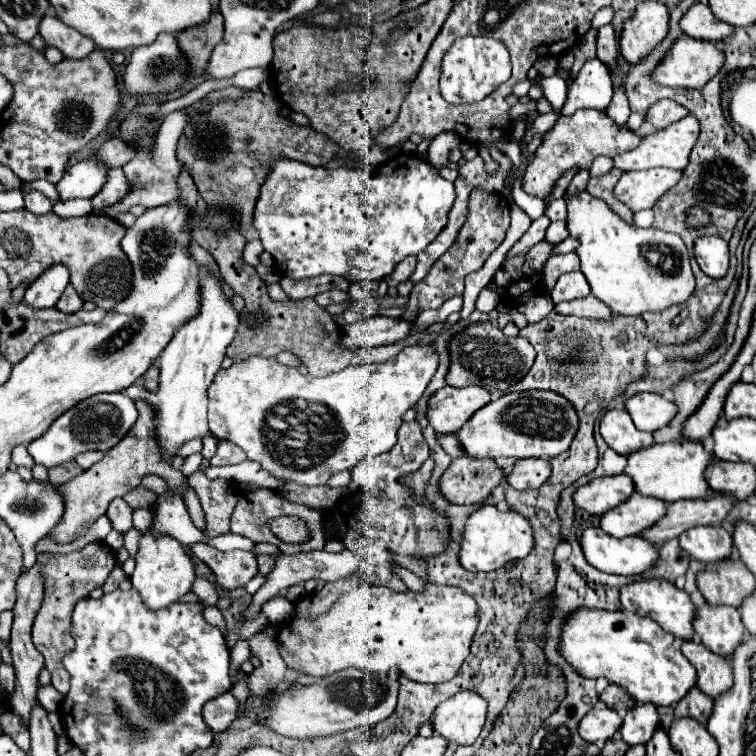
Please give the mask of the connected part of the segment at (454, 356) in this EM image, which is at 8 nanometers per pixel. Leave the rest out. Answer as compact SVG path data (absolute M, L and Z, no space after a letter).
M474 323L464 327L460 333L450 335L450 369L446 373L446 383L452 387L466 385L484 385L494 399L506 393L512 383L518 383L532 367L536 351L532 343L520 335L504 337L498 327L492 323Z

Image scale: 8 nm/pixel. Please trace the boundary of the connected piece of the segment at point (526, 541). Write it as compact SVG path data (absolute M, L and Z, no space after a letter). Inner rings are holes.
M482 505L466 519L460 541L458 563L468 571L492 571L504 567L512 559L522 559L532 551L532 547L534 547L532 527L524 517L520 517L520 513L498 511L492 505Z

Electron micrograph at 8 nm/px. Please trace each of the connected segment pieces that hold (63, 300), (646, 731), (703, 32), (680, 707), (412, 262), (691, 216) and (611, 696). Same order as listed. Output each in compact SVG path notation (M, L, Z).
M68 285L68 287L64 289L62 297L60 297L58 303L56 303L56 307L58 307L60 311L64 311L64 313L76 313L76 311L82 309L82 305L84 305L84 301L80 299L80 295L74 291L72 285Z
M642 703L642 705L632 707L626 713L618 729L618 735L624 743L638 745L638 743L646 743L658 725L660 725L660 717L658 717L656 707L652 703Z
M694 3L680 19L680 29L694 39L702 39L702 41L712 41L718 43L720 39L728 37L734 27L728 23L718 21L710 7L706 3Z
M696 685L692 687L692 691L686 693L684 699L680 699L680 703L676 703L674 707L674 713L676 717L694 717L698 719L700 723L706 725L708 721L708 715L712 713L712 697L708 697L706 693L702 693Z
M410 255L408 259L402 259L402 261L396 265L396 269L394 269L392 275L386 279L386 283L388 283L390 287L396 287L400 281L406 281L406 279L414 273L414 269L416 269L416 257Z
M694 207L694 209L690 209L688 211L688 223L690 225L702 225L702 223L708 223L710 221L710 217L708 217L708 213L706 211L702 211L700 207Z
M608 685L602 693L600 693L600 701L604 701L610 709L618 711L618 713L626 713L636 701L620 687L616 685Z

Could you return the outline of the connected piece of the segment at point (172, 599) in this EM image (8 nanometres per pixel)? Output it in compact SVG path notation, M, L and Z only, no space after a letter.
M144 531L144 535L140 537L140 549L136 555L136 569L130 581L132 581L132 587L140 591L142 603L150 611L158 611L158 609L170 607L172 603L178 603L186 593L190 593L196 581L196 573L186 549L180 543L176 543L176 539L172 537L156 539L150 535L150 531Z

